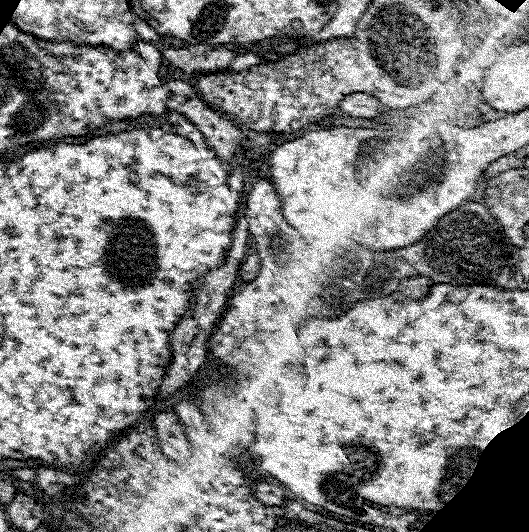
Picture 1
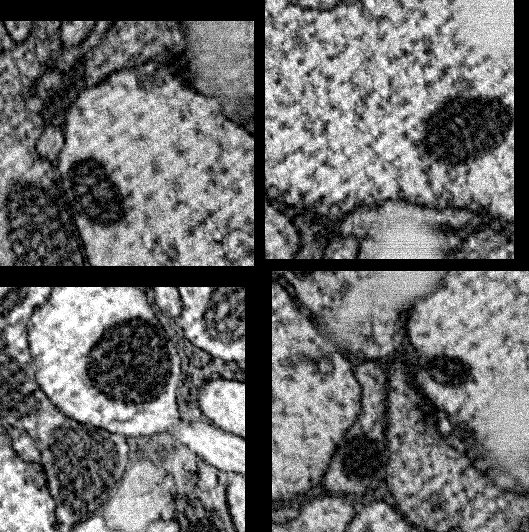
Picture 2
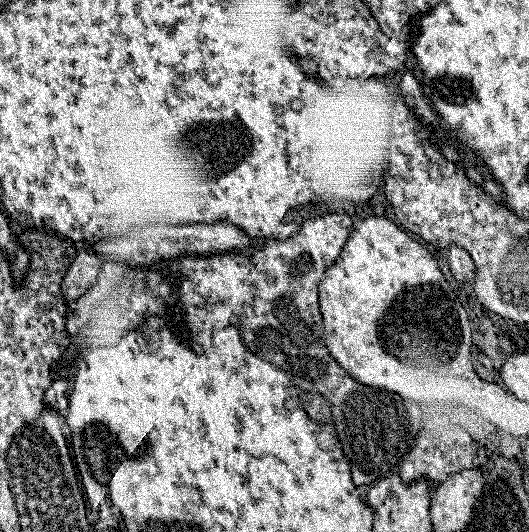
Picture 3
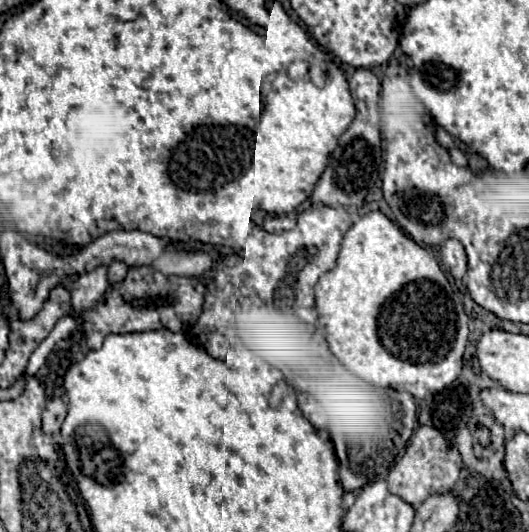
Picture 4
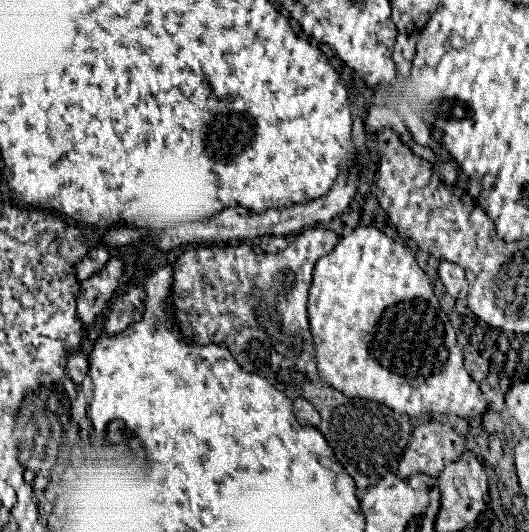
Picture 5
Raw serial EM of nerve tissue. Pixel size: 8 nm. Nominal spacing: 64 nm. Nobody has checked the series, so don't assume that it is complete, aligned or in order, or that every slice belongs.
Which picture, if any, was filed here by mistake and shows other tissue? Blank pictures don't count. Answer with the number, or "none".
none

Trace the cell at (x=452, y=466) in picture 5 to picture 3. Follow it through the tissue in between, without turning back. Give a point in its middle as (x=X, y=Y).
(x=453, y=505)

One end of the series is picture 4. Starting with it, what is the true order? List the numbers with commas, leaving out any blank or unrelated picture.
4, 2, 3, 1, 5

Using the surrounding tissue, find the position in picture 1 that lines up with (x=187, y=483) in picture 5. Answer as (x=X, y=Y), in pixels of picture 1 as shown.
(x=411, y=424)

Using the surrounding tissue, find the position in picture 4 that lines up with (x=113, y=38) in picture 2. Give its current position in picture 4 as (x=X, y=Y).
(x=121, y=303)

